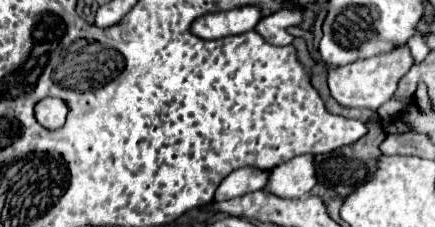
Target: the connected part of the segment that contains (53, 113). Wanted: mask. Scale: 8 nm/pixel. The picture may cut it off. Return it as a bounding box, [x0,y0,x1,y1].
[36,98,68,130]

